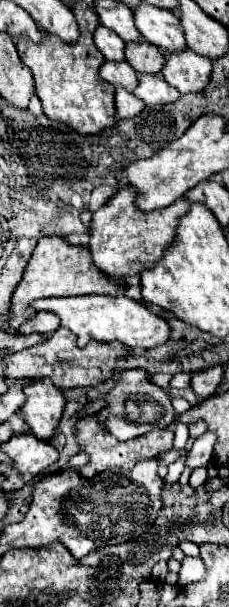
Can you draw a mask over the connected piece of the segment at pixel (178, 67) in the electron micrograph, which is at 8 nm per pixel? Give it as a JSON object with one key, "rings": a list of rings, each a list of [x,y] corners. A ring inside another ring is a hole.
{"rings":[[[194,51],[188,53],[172,53],[166,59],[162,69],[162,77],[168,85],[174,85],[182,95],[198,93],[210,83],[212,61],[206,57],[198,57]]]}

